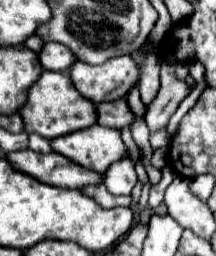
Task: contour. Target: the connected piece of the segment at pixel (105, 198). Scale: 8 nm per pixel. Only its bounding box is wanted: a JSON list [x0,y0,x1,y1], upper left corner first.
[81,185,131,209]

